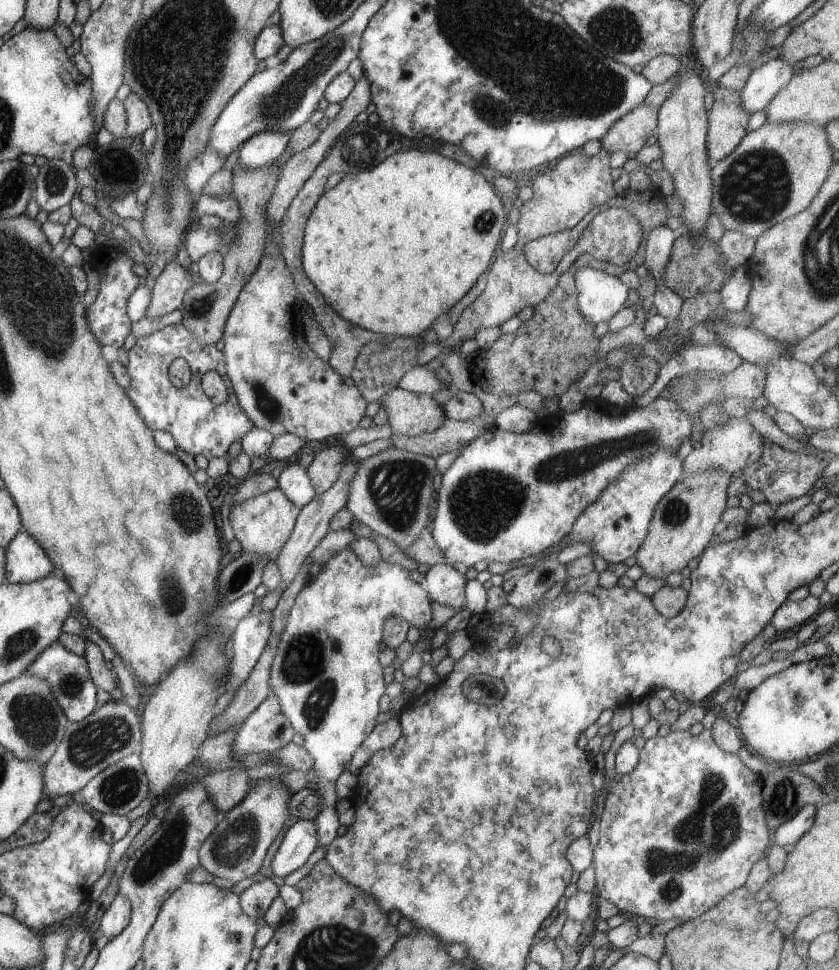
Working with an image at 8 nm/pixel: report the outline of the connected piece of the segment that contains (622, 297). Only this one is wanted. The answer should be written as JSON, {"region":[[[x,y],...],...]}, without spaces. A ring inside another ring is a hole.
{"region":[[[582,267],[575,272],[574,278],[579,311],[593,325],[609,321],[634,300],[626,284],[608,272]]]}

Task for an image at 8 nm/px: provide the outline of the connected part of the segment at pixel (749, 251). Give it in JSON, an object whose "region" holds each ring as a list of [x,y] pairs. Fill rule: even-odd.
{"region":[[[725,230],[717,245],[725,260],[735,268],[740,265],[746,266],[754,254],[756,243],[757,239],[747,237],[741,232]]]}

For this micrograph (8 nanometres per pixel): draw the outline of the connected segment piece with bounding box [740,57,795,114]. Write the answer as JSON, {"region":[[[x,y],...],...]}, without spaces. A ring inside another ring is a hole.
{"region":[[[777,57],[754,67],[746,86],[740,91],[743,107],[750,114],[765,109],[776,94],[792,80],[795,75],[793,66],[786,59]]]}

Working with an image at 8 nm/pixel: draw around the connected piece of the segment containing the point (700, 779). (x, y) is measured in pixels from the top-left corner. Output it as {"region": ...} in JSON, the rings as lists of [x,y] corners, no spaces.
{"region":[[[704,729],[698,735],[691,735],[688,731],[672,731],[666,736],[656,735],[646,741],[639,751],[639,761],[628,774],[618,777],[608,790],[604,812],[600,818],[600,839],[593,851],[593,865],[595,868],[596,892],[598,897],[613,902],[619,912],[625,916],[642,916],[642,918],[656,918],[656,920],[694,920],[707,910],[715,907],[727,894],[743,887],[747,883],[751,868],[756,862],[766,858],[768,848],[773,843],[772,830],[767,825],[762,798],[763,782],[753,770],[750,770],[736,753],[722,750],[713,739],[710,729]]]}

